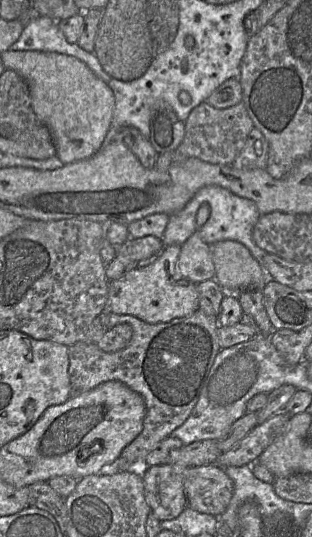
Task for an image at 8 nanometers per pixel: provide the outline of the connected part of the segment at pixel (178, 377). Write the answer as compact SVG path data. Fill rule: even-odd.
M200 308L188 317L176 318L169 322L157 324L147 323L133 315L104 311L94 319L93 327L97 330L108 330L122 323L129 324L133 332L129 344L119 351L105 352L93 343L82 341L68 347L68 373L72 395L84 393L102 383L114 380L124 383L130 389L140 394L144 399L146 415L143 421L143 429L141 433L122 450L112 471L140 467L143 458L153 450L159 442L170 436L175 429L186 421L198 401L215 357L221 349L218 344L218 330L220 327L218 325L217 316L207 314Z

